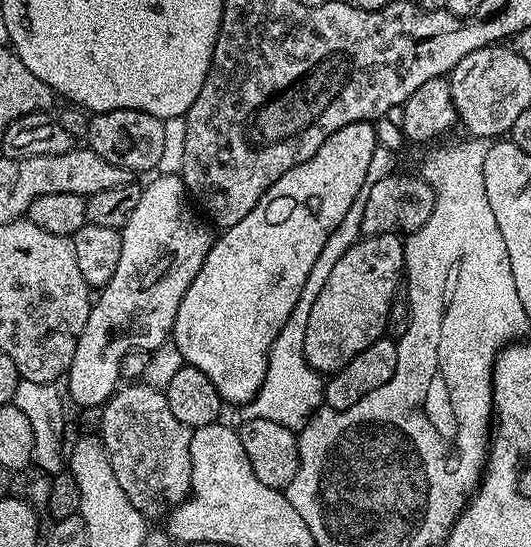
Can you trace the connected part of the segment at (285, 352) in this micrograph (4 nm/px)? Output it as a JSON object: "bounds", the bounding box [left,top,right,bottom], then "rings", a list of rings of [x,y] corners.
{"bounds":[240,147,395,431],"rings":[[[380,147],[372,151],[372,160],[368,166],[368,175],[364,175],[364,187],[353,201],[352,207],[348,207],[348,212],[344,214],[344,219],[340,219],[340,227],[328,235],[328,243],[324,243],[324,251],[312,263],[312,271],[308,271],[308,283],[304,283],[304,291],[300,291],[300,299],[288,315],[288,323],[276,335],[276,343],[272,343],[272,351],[268,355],[268,371],[264,375],[264,383],[260,391],[255,395],[247,405],[241,406],[240,413],[243,418],[250,419],[270,419],[274,423],[280,423],[284,427],[301,431],[313,413],[318,412],[324,405],[324,377],[317,373],[304,359],[304,333],[308,323],[308,315],[312,315],[312,303],[316,303],[316,295],[324,288],[324,282],[328,280],[328,275],[332,275],[332,267],[336,267],[336,262],[348,247],[352,247],[363,236],[362,220],[364,219],[364,203],[368,203],[368,194],[372,192],[372,187],[380,179],[389,177],[395,172],[394,157],[386,150],[386,147]]]}

